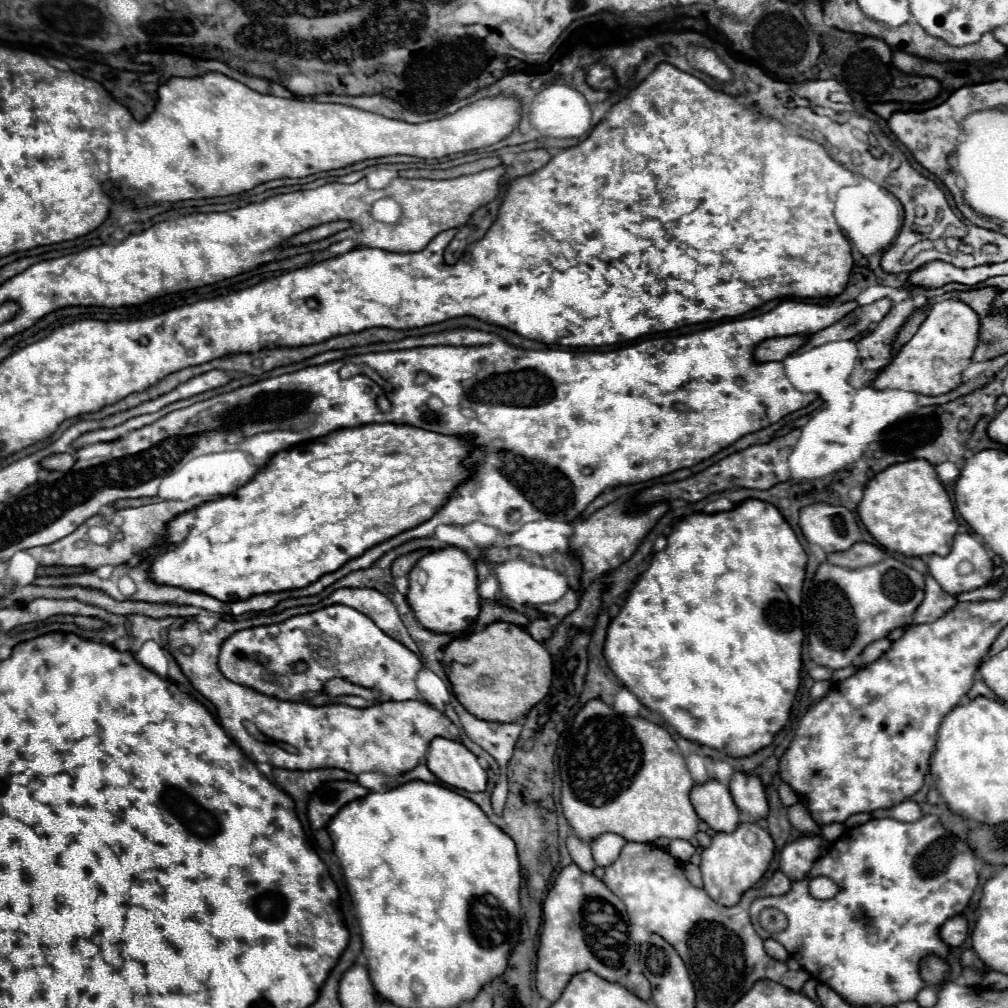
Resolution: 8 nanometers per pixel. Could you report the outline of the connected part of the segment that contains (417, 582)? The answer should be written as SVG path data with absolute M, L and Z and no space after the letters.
M446 546L440 550L432 550L422 556L414 568L408 572L410 590L408 604L414 610L418 622L432 632L462 632L470 622L476 620L480 612L480 596L478 596L478 572L476 562L456 546Z

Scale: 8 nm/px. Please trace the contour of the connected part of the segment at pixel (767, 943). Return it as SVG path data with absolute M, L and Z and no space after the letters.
M772 938L764 940L764 950L766 950L772 958L776 958L776 960L786 960L786 958L788 958L788 952L784 950L784 946L778 944L778 942L772 940Z

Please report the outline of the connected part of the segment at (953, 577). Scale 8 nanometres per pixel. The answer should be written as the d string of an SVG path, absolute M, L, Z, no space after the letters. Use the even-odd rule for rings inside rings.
M968 532L956 534L954 546L948 556L932 554L928 560L928 574L942 586L942 590L946 590L952 596L958 596L962 592L970 592L988 584L992 580L992 572L994 572L994 562L990 552L974 534L968 534Z

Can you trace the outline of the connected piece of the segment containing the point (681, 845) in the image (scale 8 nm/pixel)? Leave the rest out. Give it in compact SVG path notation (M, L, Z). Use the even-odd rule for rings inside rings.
M676 839L670 842L668 852L670 852L672 856L676 856L676 860L680 860L682 864L688 864L688 860L690 860L690 856L696 852L696 848L694 848L689 841Z

